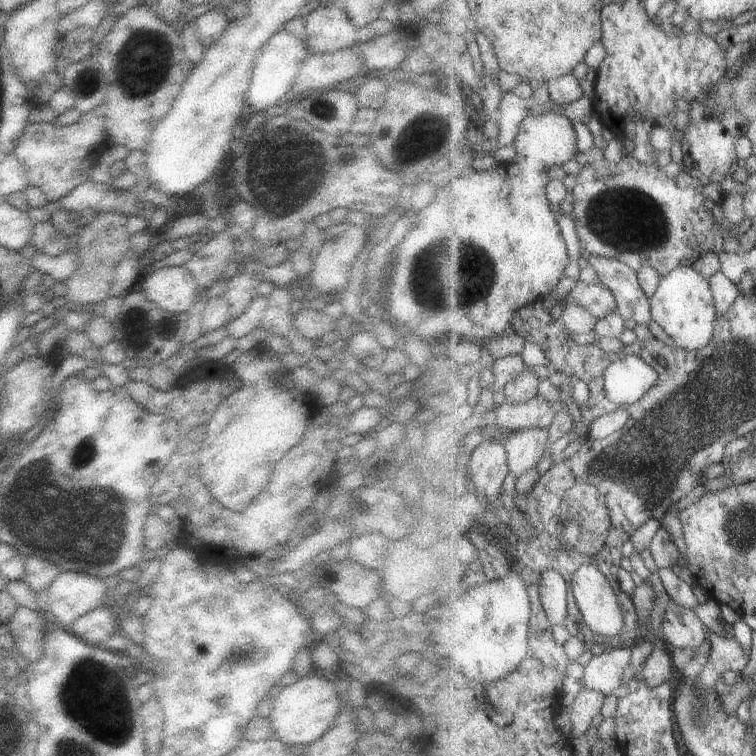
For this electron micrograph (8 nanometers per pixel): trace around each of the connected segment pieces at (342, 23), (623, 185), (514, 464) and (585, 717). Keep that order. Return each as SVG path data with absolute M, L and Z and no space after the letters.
M319 6L305 18L303 42L308 55L333 53L356 44L358 31L351 26L344 8Z
M629 153L616 164L604 159L586 164L575 178L570 189L573 198L570 213L575 220L577 238L585 257L613 258L635 271L641 266L649 266L663 277L675 268L693 266L707 252L714 252L717 255L725 252L726 230L723 226L715 224L713 212L705 209L705 185L686 171L669 178L663 169L643 166Z
M541 428L505 432L505 436L501 436L501 443L507 452L509 474L517 478L537 467L549 446L547 429Z
M584 689L574 700L574 705L570 709L573 722L572 738L581 738L585 732L591 728L593 718L600 714L605 698L603 692L597 690Z

